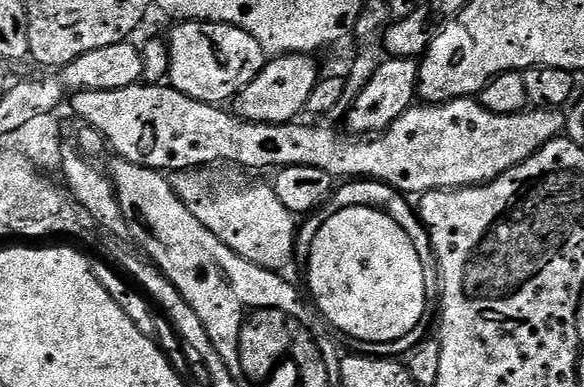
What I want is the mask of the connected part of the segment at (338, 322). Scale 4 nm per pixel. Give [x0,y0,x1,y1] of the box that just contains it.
[306,206,428,344]

